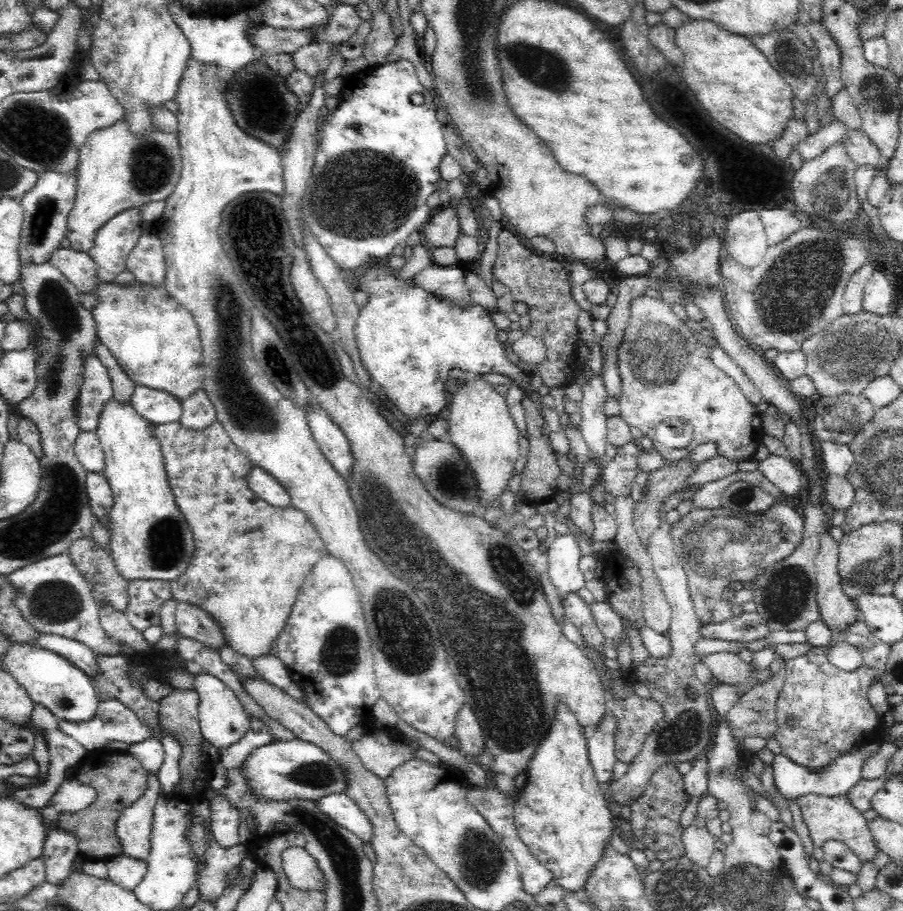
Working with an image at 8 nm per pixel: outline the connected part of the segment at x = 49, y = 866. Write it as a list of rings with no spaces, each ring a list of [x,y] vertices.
[[[59,826],[47,832],[42,858],[45,862],[46,881],[53,886],[64,886],[72,872],[72,862],[79,854],[76,835],[65,832]]]

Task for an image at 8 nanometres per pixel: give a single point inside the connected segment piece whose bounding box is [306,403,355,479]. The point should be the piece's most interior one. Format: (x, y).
(333, 443)

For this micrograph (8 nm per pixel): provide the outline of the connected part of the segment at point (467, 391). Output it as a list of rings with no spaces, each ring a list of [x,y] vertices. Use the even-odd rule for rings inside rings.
[[[475,374],[473,381],[464,382],[462,386],[458,389],[456,394],[452,398],[452,404],[450,404],[450,414],[448,416],[448,440],[451,441],[451,444],[455,446],[463,455],[463,460],[467,461],[468,468],[471,469],[471,472],[475,474],[475,486],[479,491],[479,502],[481,505],[484,505],[486,508],[489,506],[490,502],[499,498],[500,494],[502,494],[502,490],[504,490],[504,486],[506,486],[506,482],[510,480],[512,476],[512,472],[514,469],[514,463],[516,462],[517,457],[520,454],[520,447],[518,446],[518,440],[520,440],[520,431],[518,427],[516,427],[516,421],[512,419],[512,415],[510,415],[510,409],[508,409],[508,404],[506,402],[505,396],[500,395],[495,389],[496,386],[489,383],[485,378],[485,374]]]

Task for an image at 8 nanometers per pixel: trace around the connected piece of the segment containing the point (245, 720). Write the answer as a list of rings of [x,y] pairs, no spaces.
[[[204,673],[195,676],[195,691],[198,693],[198,726],[204,741],[208,741],[219,752],[238,742],[250,731],[251,716],[239,701],[236,693],[219,678]]]

